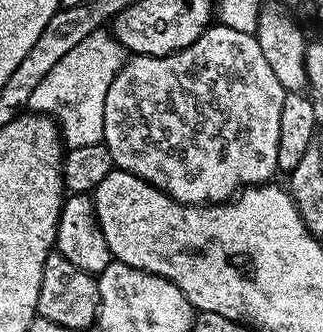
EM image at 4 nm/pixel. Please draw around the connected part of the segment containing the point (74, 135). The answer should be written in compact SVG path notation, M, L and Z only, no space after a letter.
M103 30L94 31L86 41L78 41L42 82L30 93L27 105L29 112L37 115L50 115L60 128L60 138L65 148L94 145L104 142L104 114L106 113L106 93L110 93L110 85L119 73L121 64L104 63Z

